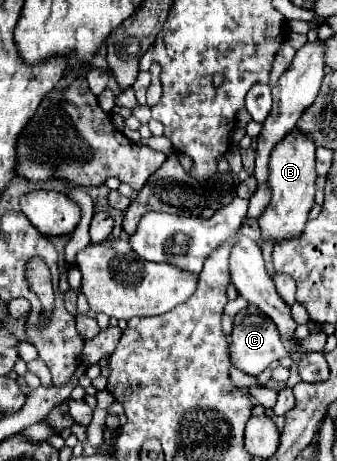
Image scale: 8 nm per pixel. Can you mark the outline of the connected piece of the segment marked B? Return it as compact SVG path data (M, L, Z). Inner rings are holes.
M294 129L284 143L280 143L270 155L270 175L268 175L268 189L270 189L270 203L258 217L258 225L262 231L262 239L272 239L274 243L282 239L294 239L304 233L304 225L308 221L308 213L314 205L314 143L306 137L300 129Z

